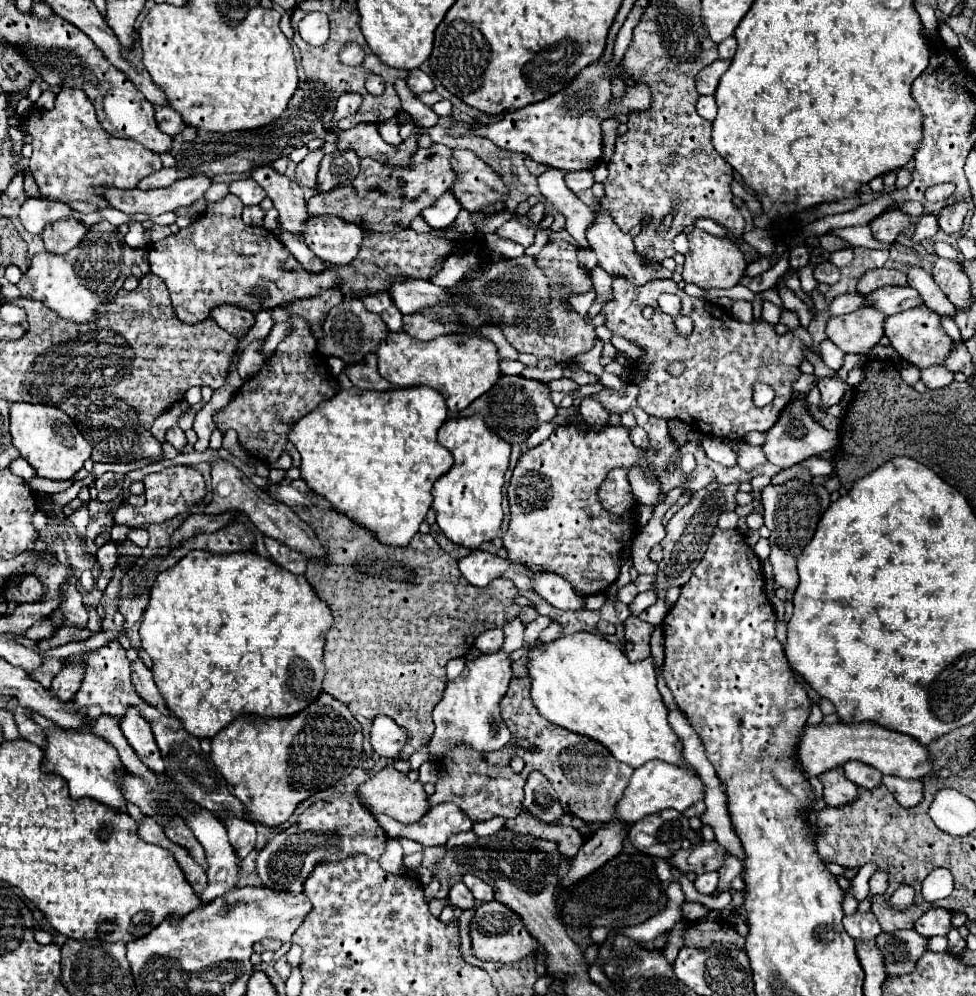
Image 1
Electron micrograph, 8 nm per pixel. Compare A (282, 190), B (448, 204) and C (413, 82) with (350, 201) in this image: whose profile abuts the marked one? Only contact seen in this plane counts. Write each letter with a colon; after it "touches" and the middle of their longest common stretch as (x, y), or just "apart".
A: touches (306, 209)
B: touches (435, 201)
C: apart

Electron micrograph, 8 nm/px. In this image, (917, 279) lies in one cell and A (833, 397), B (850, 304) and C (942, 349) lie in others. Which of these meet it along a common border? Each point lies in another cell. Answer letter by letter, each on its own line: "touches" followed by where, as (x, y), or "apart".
A: apart
B: apart
C: touches (932, 309)

